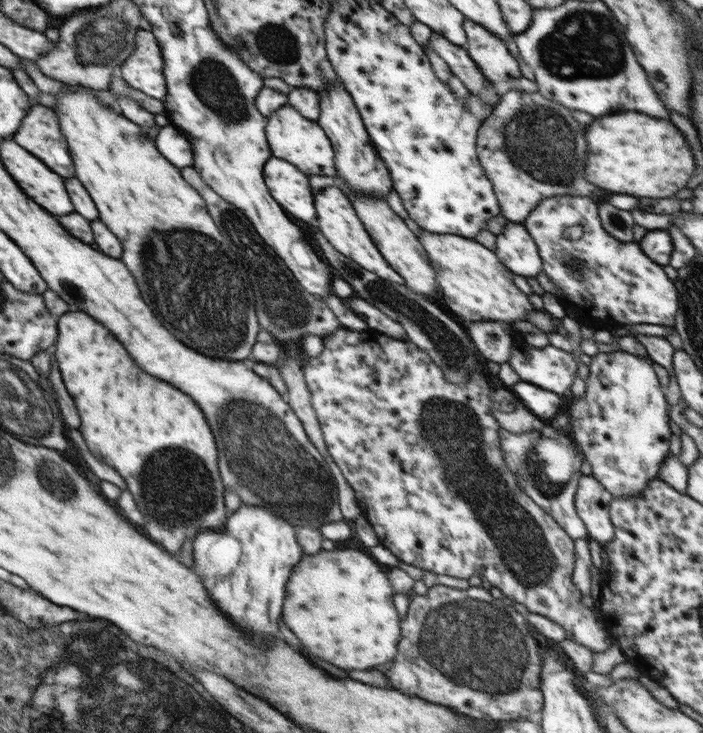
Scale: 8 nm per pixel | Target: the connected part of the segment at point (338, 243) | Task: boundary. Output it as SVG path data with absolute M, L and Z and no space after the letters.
M336 186L326 187L326 190L319 190L314 196L314 206L320 232L326 236L326 240L344 256L351 258L356 264L363 269L369 270L384 280L405 284L405 278L402 278L382 256L378 247L371 240L368 231L364 228L363 222L358 218L350 199Z

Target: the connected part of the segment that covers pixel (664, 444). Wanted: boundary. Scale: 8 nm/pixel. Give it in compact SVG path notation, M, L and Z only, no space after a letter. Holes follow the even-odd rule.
M619 350L613 353L598 353L589 365L590 375L586 378L586 391L580 397L572 398L565 412L570 414L574 442L580 454L592 467L591 476L612 494L613 498L636 496L650 481L658 479L660 465L671 454L670 435L675 427L669 416L668 403L664 397L666 390L652 368L650 358L640 358L635 354ZM602 362L620 362L620 376L608 376L602 370Z

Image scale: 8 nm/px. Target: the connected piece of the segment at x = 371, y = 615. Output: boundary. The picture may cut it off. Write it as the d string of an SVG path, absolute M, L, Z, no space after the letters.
M325 549L318 551L318 554L312 554L310 556L304 555L302 560L294 567L294 572L288 580L288 586L286 586L286 598L284 598L284 610L282 610L282 620L284 624L296 634L296 638L300 640L300 644L316 658L322 658L338 668L344 668L344 670L368 670L368 668L374 668L378 664L384 664L388 660L392 660L396 656L396 646L400 642L400 618L398 618L398 612L392 604L392 596L394 596L393 588L388 581L386 572L380 568L380 564L370 556L366 556L364 552L358 552L358 550L334 550L334 552L326 552Z

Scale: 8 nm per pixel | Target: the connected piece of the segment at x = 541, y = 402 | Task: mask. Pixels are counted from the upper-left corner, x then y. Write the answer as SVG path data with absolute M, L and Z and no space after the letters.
M518 382L512 390L540 418L554 418L556 414L561 413L562 398L559 394L540 387L530 386L528 382Z

